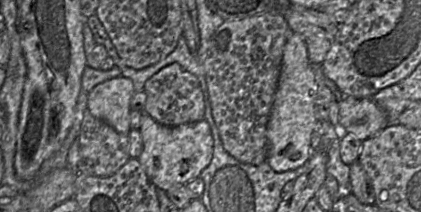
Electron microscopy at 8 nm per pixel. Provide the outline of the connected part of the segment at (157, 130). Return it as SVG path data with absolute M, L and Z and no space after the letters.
M143 112L139 131L143 139L143 151L137 159L150 182L157 188L167 191L175 185L186 185L198 178L212 160L214 140L210 125L205 119L168 127Z

